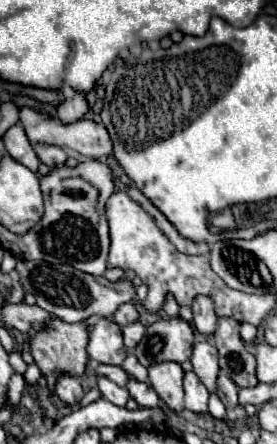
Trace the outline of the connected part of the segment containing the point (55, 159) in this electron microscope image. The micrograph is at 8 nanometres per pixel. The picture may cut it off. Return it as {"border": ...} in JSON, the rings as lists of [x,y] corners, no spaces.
{"border":[[[39,143],[39,145],[35,145],[35,153],[37,153],[39,161],[43,165],[47,165],[47,167],[59,167],[67,159],[65,149],[61,149],[57,145],[43,145],[43,143]]]}

